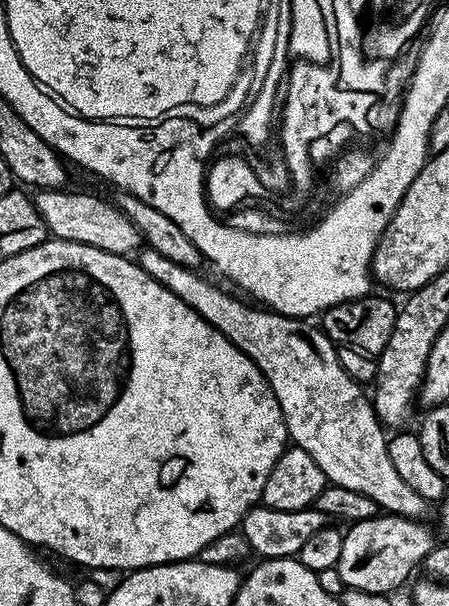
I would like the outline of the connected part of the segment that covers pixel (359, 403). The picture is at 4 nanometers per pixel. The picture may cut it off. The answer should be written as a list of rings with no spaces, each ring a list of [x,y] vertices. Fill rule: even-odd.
[[[145,247],[139,253],[138,263],[154,282],[166,286],[190,310],[194,310],[214,330],[218,330],[234,346],[238,346],[251,358],[262,370],[262,374],[268,379],[268,384],[274,390],[274,398],[278,398],[278,406],[284,415],[284,421],[288,427],[288,439],[295,447],[306,450],[318,466],[322,466],[322,474],[328,484],[346,486],[346,490],[358,490],[358,494],[366,494],[366,498],[373,500],[381,513],[389,516],[405,516],[411,520],[423,521],[424,515],[430,508],[429,501],[424,500],[418,494],[414,494],[413,488],[398,475],[398,470],[390,462],[388,453],[388,436],[380,419],[376,416],[376,410],[372,406],[369,393],[361,385],[342,370],[342,362],[338,362],[336,353],[337,345],[324,333],[323,327],[314,325],[304,318],[295,316],[283,316],[280,312],[273,312],[263,306],[257,306],[239,295],[231,296],[223,292],[216,284],[211,284],[201,273],[193,268],[178,266],[178,262],[170,262],[170,258],[162,258],[158,250]]]

